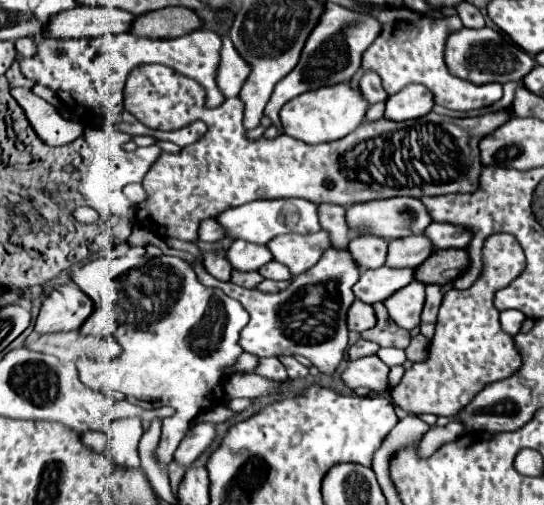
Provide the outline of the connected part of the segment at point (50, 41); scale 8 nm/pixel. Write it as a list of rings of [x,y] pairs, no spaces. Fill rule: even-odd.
[[[199,29],[197,33],[183,35],[179,39],[143,39],[133,33],[125,35],[101,35],[93,39],[53,39],[53,37],[35,37],[37,53],[33,57],[21,57],[19,67],[21,73],[33,83],[41,83],[57,93],[61,103],[81,119],[95,117],[99,111],[117,131],[129,135],[153,135],[161,141],[177,143],[179,147],[191,145],[199,141],[207,133],[207,125],[203,121],[195,121],[175,133],[155,131],[135,119],[123,107],[123,87],[129,71],[135,65],[145,63],[163,63],[167,67],[175,67],[175,71],[199,81],[207,91],[207,105],[217,107],[225,101],[225,95],[217,87],[217,69],[221,61],[221,37],[215,31]]]

